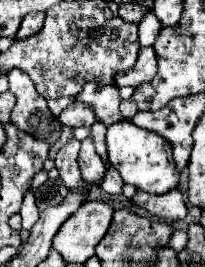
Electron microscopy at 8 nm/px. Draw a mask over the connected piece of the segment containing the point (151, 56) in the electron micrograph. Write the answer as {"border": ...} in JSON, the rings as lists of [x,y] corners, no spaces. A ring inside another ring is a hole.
{"border":[[[152,46],[150,48],[140,48],[134,68],[130,72],[118,72],[118,76],[114,76],[112,82],[116,82],[118,88],[122,88],[122,86],[138,86],[138,84],[144,84],[144,82],[152,80],[156,70],[158,70],[158,64],[156,64],[154,48]]]}

